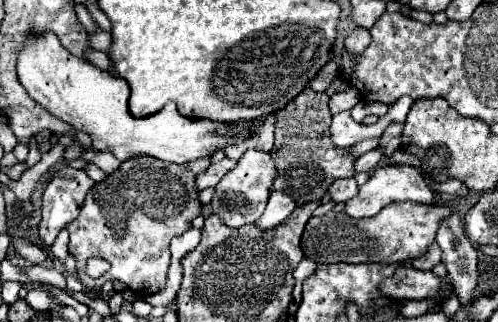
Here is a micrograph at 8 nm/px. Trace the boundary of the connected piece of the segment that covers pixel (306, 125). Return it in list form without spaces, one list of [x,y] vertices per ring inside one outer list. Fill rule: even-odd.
[[[312,88],[302,90],[290,106],[276,114],[276,144],[270,150],[270,156],[274,158],[278,176],[272,182],[272,192],[282,190],[298,204],[306,204],[320,200],[336,178],[354,176],[354,160],[344,148],[334,146],[330,140],[330,118],[328,96],[324,92],[314,92]]]

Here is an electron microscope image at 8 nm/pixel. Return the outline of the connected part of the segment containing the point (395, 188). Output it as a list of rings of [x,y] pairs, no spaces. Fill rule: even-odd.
[[[400,164],[380,166],[374,170],[370,180],[364,186],[360,186],[358,194],[346,202],[344,212],[352,218],[368,218],[368,216],[378,214],[378,210],[382,210],[382,206],[388,206],[392,202],[410,200],[410,202],[418,202],[418,204],[432,204],[434,198],[436,198],[434,192],[430,190],[430,186],[426,184],[426,180],[422,178],[422,174],[416,168],[400,166]]]

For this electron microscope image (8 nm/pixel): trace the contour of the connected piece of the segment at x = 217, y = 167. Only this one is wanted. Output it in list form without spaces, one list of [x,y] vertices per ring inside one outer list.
[[[224,158],[224,160],[216,162],[216,164],[210,164],[208,170],[204,170],[202,174],[196,176],[196,188],[198,188],[198,190],[204,190],[204,188],[208,188],[208,186],[216,186],[216,184],[220,182],[220,178],[222,178],[228,170],[232,170],[234,166],[236,166],[236,162],[230,160],[230,158]]]

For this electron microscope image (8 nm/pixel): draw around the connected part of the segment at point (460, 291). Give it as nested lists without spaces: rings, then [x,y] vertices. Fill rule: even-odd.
[[[456,212],[440,222],[436,242],[442,248],[442,262],[448,270],[448,278],[460,300],[460,306],[468,306],[474,298],[480,272],[478,272],[478,250],[468,240],[462,220]]]

